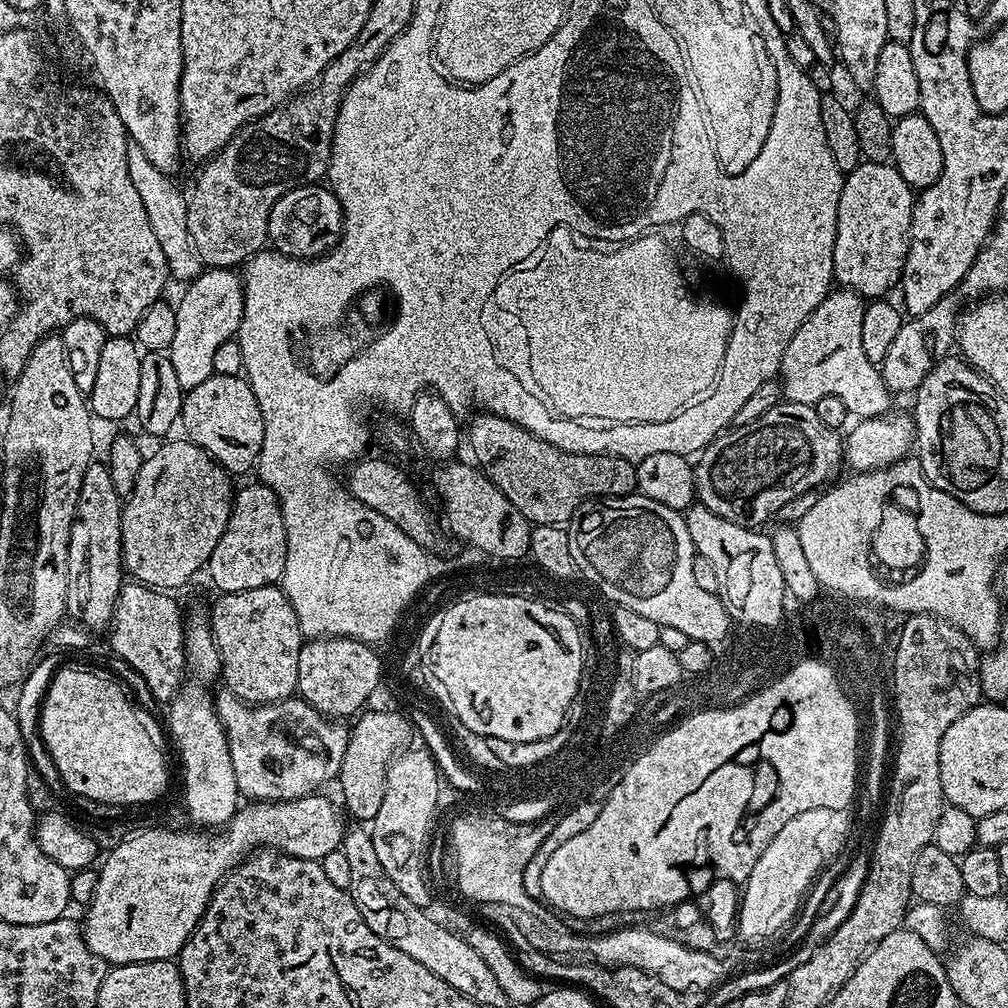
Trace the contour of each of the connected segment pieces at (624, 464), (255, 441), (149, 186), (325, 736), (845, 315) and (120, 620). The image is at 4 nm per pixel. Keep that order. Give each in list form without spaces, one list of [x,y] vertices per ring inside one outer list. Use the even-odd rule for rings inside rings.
[[[481,411],[472,418],[472,425],[466,428],[466,444],[472,447],[471,459],[485,478],[510,498],[514,510],[523,514],[529,525],[564,526],[576,513],[577,506],[589,498],[630,496],[636,492],[636,464],[633,461],[617,456],[563,452],[558,446],[550,446],[550,442],[539,440],[530,430],[493,412]]]
[[[213,374],[198,386],[187,389],[179,423],[184,424],[187,439],[209,452],[230,474],[253,471],[260,459],[264,441],[264,415],[254,398],[254,390],[243,375]]]
[[[129,147],[126,158],[126,170],[130,172],[130,182],[134,182],[134,190],[142,197],[142,206],[146,206],[146,218],[150,218],[150,226],[154,230],[158,242],[162,246],[162,254],[166,254],[168,271],[171,279],[191,282],[200,275],[202,271],[202,261],[196,252],[196,247],[192,245],[192,239],[186,226],[186,200],[178,189],[172,185],[173,177],[167,172],[162,172],[142,154],[138,147]]]
[[[229,688],[219,691],[214,696],[216,713],[230,746],[234,782],[245,801],[297,800],[319,793],[323,784],[339,777],[348,745],[347,723],[322,715],[296,694],[272,704],[247,704]]]
[[[837,287],[798,326],[786,354],[782,354],[778,384],[789,404],[815,405],[818,398],[842,398],[849,417],[869,420],[883,416],[894,400],[888,391],[879,367],[866,358],[862,351],[862,314],[865,301],[849,288]],[[784,387],[784,388],[783,388]]]
[[[126,582],[120,587],[116,599],[116,609],[112,615],[108,640],[112,643],[112,652],[120,660],[125,660],[134,671],[140,675],[142,683],[148,687],[148,692],[156,700],[171,701],[180,691],[180,685],[186,680],[186,665],[184,663],[184,621],[185,613],[180,613],[180,604],[175,595],[158,588],[149,588],[139,582]]]

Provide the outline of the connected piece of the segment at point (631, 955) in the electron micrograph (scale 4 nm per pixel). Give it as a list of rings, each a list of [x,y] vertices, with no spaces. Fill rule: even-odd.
[[[647,926],[620,928],[595,938],[581,936],[574,945],[585,957],[591,958],[597,964],[637,967],[648,975],[656,976],[666,986],[686,993],[698,991],[707,994],[726,979],[725,961],[714,958],[702,950],[690,950],[670,938],[662,938],[662,934],[654,934]]]

